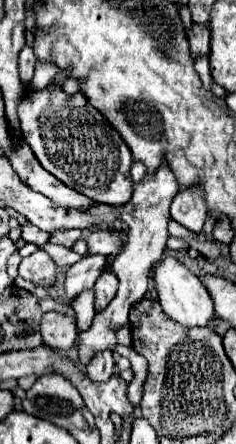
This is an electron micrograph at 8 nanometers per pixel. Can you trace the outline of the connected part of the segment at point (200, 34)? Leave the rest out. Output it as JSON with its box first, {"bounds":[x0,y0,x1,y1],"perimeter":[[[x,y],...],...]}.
{"bounds":[187,24,209,56],"perimeter":[[[193,24],[193,28],[187,30],[187,36],[189,36],[193,56],[209,54],[209,26],[195,26]]]}

